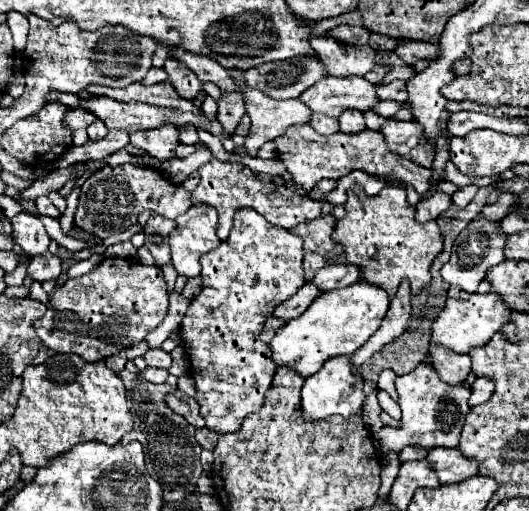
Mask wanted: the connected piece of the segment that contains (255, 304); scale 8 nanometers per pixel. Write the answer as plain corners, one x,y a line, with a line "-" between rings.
240,208
234,214
230,236
220,242
218,248
202,256
202,292
190,302
180,324
180,336
190,360
190,376
194,378
196,386
194,400
200,404
200,416
206,420
206,428
218,434
236,432
244,416
262,408
264,394
276,372
276,364
272,360
272,348
260,340
260,332
264,330
264,324
272,316
274,308
292,298
298,288
304,286
302,256
304,250
300,238
292,236
284,228
268,224
268,220
264,220
264,216
252,208

